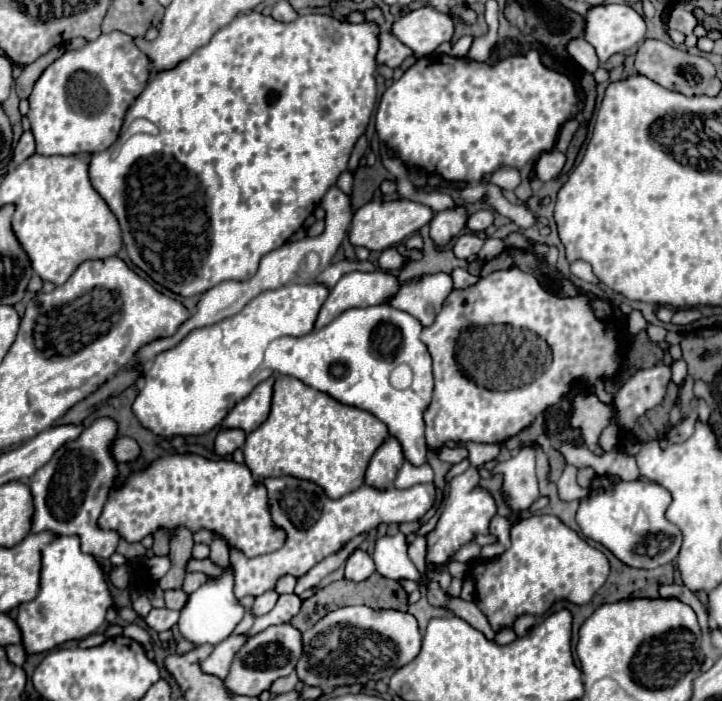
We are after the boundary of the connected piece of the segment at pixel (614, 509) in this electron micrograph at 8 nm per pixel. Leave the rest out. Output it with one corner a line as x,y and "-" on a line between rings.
622,481
614,491
606,491
594,499
582,499
576,521
586,537
608,547
622,563
630,567
654,569
658,565
672,563
682,545
680,529
666,519
670,503
670,491
654,481

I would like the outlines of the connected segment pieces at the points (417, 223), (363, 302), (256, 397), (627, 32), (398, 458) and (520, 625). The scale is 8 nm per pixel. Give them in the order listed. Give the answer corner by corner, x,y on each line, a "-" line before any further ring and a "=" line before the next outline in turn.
392,199
392,201
368,201
366,205
362,205
352,219
352,227
350,227
350,243
354,247
366,247
370,251
384,251
388,247
394,247
398,243
402,243
410,233
414,233
416,229
420,229
422,225
426,225
432,219
432,209
422,205
422,203
414,203
408,199
=
352,271
344,275
334,289
330,289
328,299
324,301
318,319
314,323
314,331
322,329
330,321
334,321
338,315
342,315
346,309
354,307
370,307
386,303
390,295
398,291
400,283
394,275
388,275
384,271
374,273
362,273
=
268,377
266,381
262,381
248,397
238,401
238,405
224,417
220,427
222,429
242,429
246,435
258,429
270,413
272,385
274,385
274,377
=
596,5
584,15
584,39
596,49
600,61
644,41
646,23
630,5
=
388,437
370,459
370,465
366,469
366,485
374,489
390,489
402,463
404,463
402,447
394,437
=
524,615
524,617
520,617
514,623
514,631
516,631
518,637
526,637
534,625
538,625
538,621
534,619
534,615

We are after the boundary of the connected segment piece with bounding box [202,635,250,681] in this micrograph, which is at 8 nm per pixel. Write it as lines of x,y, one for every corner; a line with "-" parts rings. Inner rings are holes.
230,635
226,641
218,643
212,651
212,655
202,663
202,671
220,677
222,681
228,677
232,659
236,657
236,653
242,649
242,645
248,641
248,635

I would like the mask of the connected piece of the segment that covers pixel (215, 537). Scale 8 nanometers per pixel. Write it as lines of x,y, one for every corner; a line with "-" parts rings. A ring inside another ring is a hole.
212,533
212,543
210,543
210,559
220,565
222,569
228,565
228,543
222,535

